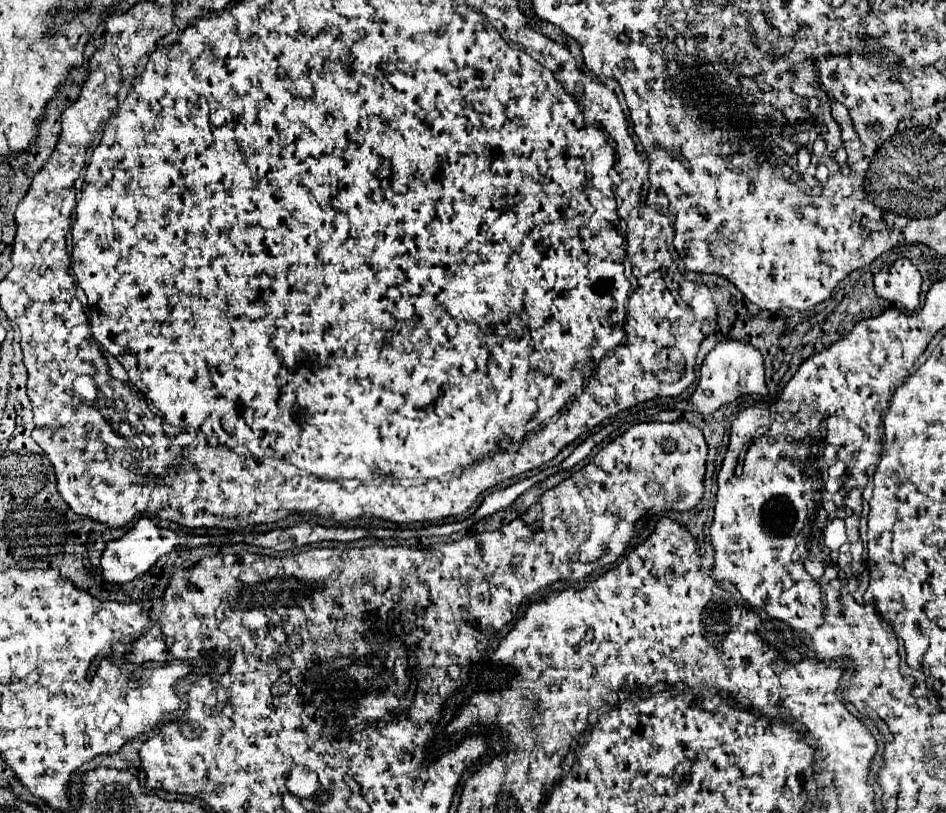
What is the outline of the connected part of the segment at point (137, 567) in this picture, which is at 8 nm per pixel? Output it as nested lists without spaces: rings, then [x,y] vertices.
[[[142,517],[137,520],[135,528],[131,528],[123,538],[119,540],[111,540],[105,544],[103,556],[101,556],[101,568],[103,568],[103,578],[111,584],[125,584],[131,582],[139,576],[143,576],[163,554],[179,548],[179,546],[187,546],[187,548],[195,548],[195,546],[203,546],[203,544],[213,544],[211,536],[199,536],[199,534],[181,534],[177,530],[171,528],[159,528],[157,524],[153,524],[150,518]]]

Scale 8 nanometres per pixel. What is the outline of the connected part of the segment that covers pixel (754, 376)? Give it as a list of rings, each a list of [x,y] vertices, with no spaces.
[[[741,340],[719,342],[701,364],[701,378],[693,396],[689,398],[689,408],[701,414],[709,414],[743,394],[767,394],[763,354],[755,346],[745,344]]]

